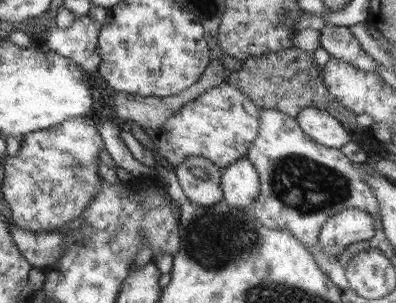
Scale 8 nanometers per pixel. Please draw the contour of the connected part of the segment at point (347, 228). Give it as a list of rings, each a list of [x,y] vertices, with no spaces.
[[[345,209],[332,215],[319,232],[319,245],[330,256],[338,257],[350,244],[373,238],[374,219],[363,209]]]

